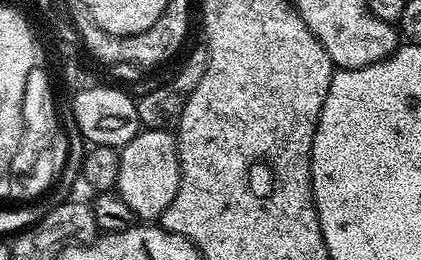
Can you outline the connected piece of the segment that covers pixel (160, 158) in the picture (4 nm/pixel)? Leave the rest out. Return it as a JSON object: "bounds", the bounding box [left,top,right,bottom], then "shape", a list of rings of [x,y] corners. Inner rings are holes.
{"bounds":[114,129,180,219],"shape":[[[141,129],[140,133],[133,136],[125,146],[119,147],[119,152],[120,163],[118,164],[118,180],[114,187],[115,193],[119,194],[120,199],[135,212],[137,219],[159,219],[160,214],[166,212],[166,208],[170,208],[180,183],[180,154],[176,150],[175,133],[172,130]]]}

